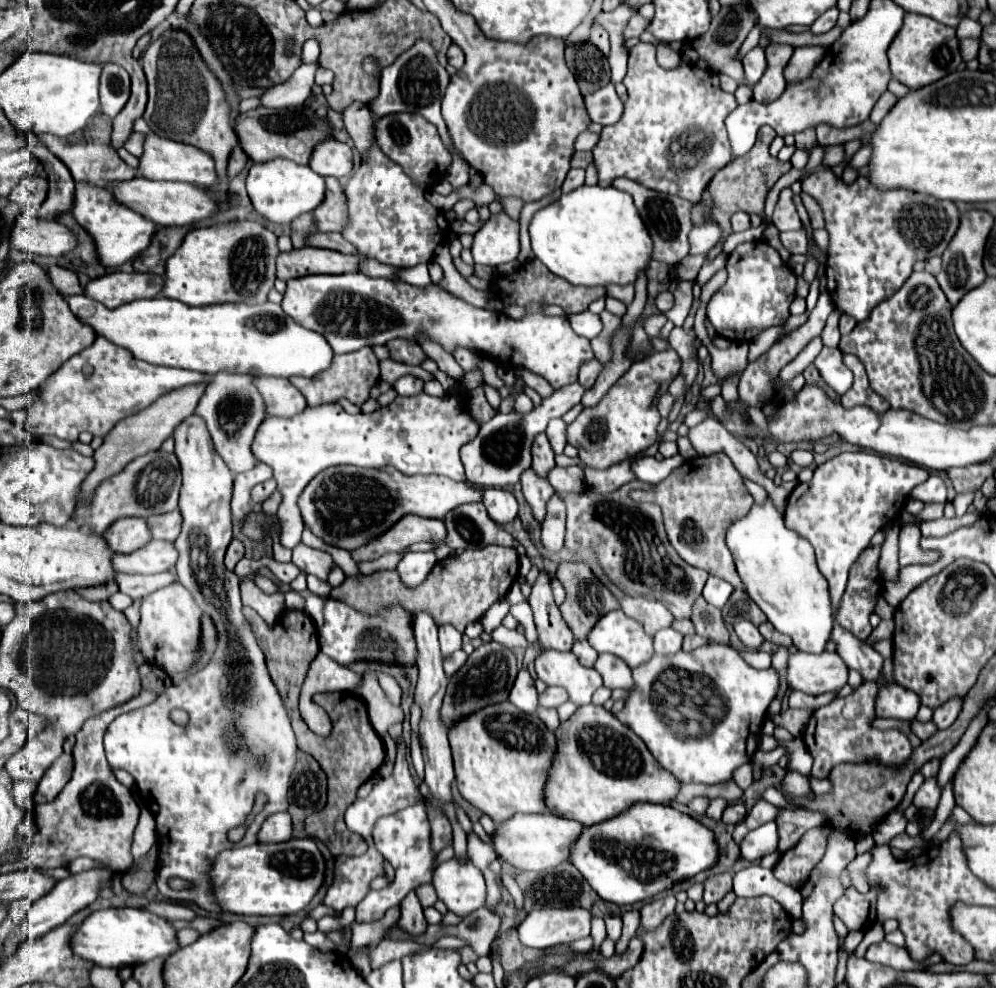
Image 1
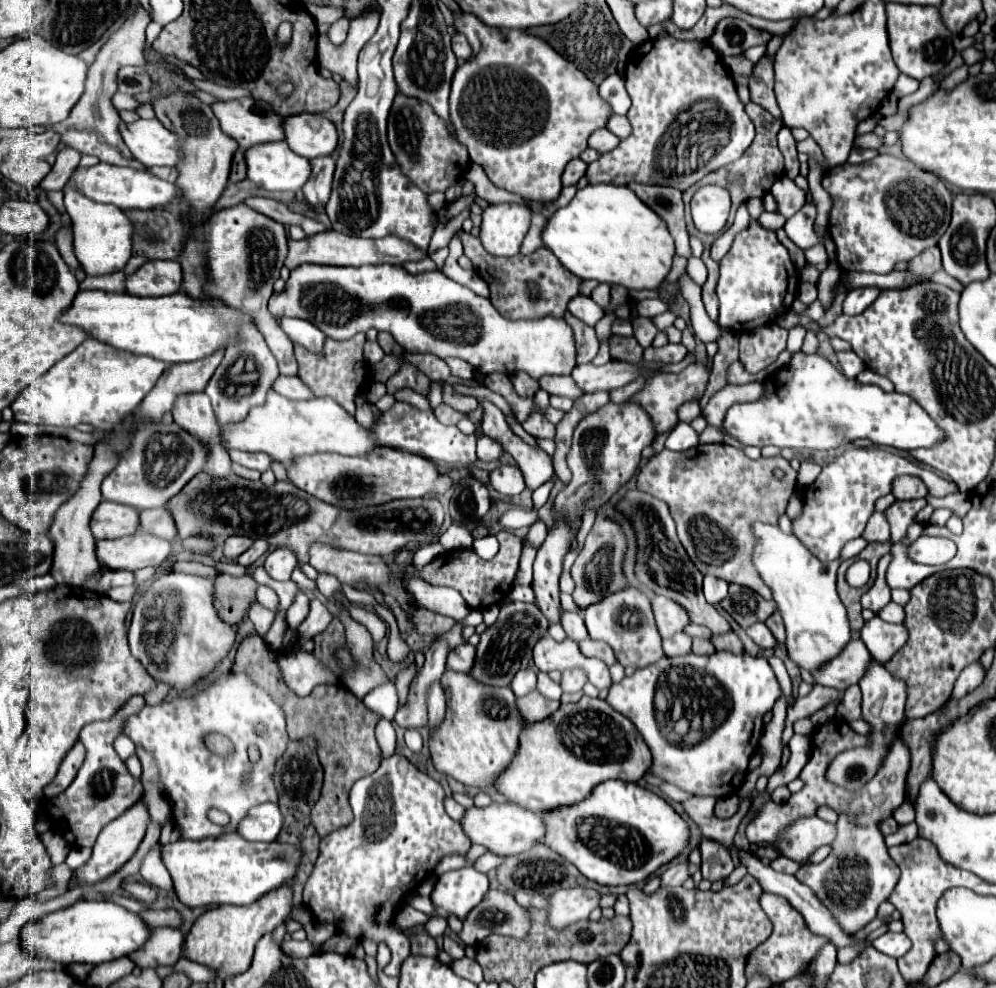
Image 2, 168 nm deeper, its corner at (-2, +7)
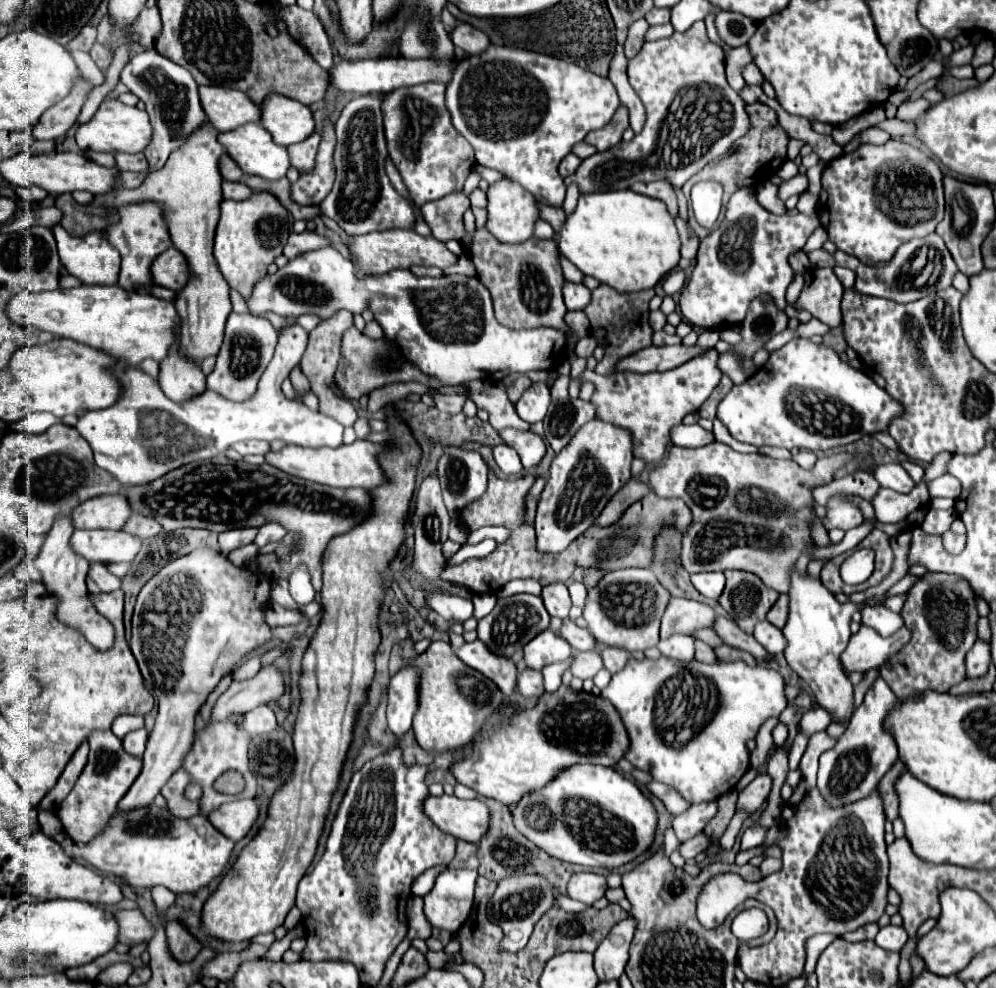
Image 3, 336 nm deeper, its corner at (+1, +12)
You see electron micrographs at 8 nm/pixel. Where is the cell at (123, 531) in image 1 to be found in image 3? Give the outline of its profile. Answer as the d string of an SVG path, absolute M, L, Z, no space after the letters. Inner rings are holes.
M103 494L89 498L73 510L75 528L109 528L121 530L131 516L131 508L123 494Z

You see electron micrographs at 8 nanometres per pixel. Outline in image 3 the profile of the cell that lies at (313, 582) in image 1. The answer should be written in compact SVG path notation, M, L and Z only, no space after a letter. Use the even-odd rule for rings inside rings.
M265 524L265 526L259 528L259 534L257 534L253 544L261 548L261 546L265 546L269 542L279 542L285 534L287 534L287 530L281 528L281 524Z

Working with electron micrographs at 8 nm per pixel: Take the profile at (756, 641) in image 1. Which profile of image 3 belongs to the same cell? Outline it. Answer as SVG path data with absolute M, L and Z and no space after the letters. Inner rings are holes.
M767 620L765 622L759 622L755 626L755 632L753 632L755 640L771 654L777 654L777 652L783 652L785 648L785 636L781 634L779 628L775 628L773 624L769 624Z

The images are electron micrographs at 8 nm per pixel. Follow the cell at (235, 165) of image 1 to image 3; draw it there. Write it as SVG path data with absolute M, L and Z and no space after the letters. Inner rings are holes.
M223 154L223 156L221 156L219 170L221 170L221 174L223 174L223 178L225 178L225 180L235 180L235 182L239 182L239 180L243 178L241 168L237 166L237 162L235 162L229 154Z

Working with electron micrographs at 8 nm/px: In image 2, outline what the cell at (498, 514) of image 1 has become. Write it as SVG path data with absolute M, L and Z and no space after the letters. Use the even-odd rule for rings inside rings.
M502 465L490 473L492 487L502 495L518 495L524 491L524 477L516 465Z

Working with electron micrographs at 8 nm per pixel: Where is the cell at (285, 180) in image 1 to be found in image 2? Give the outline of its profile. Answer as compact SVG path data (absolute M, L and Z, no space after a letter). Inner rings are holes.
M286 141L260 143L244 151L248 179L266 191L300 191L308 181L310 161L296 155Z

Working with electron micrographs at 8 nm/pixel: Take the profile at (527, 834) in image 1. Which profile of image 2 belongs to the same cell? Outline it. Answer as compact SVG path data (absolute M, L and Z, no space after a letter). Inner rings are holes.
M502 803L502 805L484 807L484 809L478 809L478 807L466 809L460 825L472 843L484 845L488 851L506 857L506 855L524 853L524 849L530 849L534 843L542 841L542 837L544 837L542 817L544 817L544 813L532 813L524 807L518 807L512 803Z

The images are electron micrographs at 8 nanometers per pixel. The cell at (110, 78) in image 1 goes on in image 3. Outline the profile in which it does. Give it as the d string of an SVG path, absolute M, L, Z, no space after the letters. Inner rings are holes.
M147 50L133 56L121 72L121 82L129 88L129 92L133 92L139 100L145 102L147 112L151 114L153 140L143 154L149 162L149 170L155 172L163 168L169 154L179 148L183 140L189 138L193 130L197 130L197 126L205 122L205 112L199 102L199 86L183 66L177 66L155 50Z

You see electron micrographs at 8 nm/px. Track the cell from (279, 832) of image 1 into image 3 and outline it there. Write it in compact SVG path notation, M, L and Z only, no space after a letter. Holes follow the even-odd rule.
M235 800L235 802L223 804L221 808L209 814L211 824L221 834L225 834L235 842L247 836L247 832L253 828L257 818L259 818L259 808L255 800Z

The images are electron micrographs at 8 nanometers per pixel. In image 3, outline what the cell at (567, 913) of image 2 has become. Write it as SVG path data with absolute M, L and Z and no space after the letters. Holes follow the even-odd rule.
M579 872L571 878L567 886L567 896L583 902L585 906L591 906L595 900L605 896L605 890L607 890L607 884L603 876L593 872Z

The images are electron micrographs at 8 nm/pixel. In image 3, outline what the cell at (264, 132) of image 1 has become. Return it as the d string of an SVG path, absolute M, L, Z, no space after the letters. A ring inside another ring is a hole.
M199 86L199 96L209 122L219 132L231 132L237 130L237 126L261 122L261 108L253 104L245 92L221 86Z

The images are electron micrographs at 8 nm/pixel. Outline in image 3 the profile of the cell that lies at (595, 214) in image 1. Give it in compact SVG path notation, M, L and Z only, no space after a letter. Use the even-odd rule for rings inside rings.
M631 190L591 192L581 194L577 208L567 214L565 224L557 234L559 252L575 264L585 276L597 278L601 284L613 286L617 292L639 292L653 288L667 272L679 264L679 234L665 204L655 198L635 194Z

